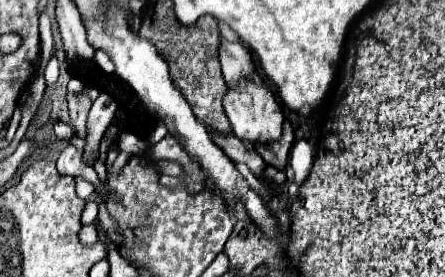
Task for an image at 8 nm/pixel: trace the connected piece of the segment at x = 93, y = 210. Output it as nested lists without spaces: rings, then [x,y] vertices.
[[[89,200],[83,208],[83,216],[81,216],[81,222],[83,224],[93,224],[97,220],[97,202],[95,200]]]

